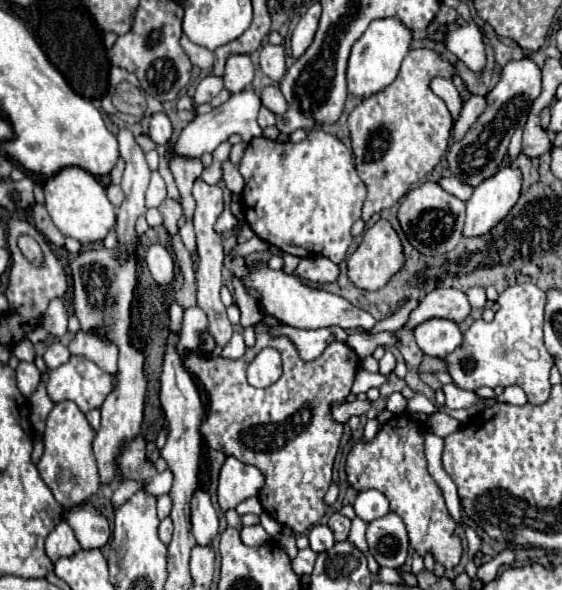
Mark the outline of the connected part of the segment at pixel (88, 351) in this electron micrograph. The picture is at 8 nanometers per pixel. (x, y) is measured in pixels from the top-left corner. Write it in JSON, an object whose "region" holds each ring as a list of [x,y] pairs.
{"region":[[[78,330],[74,340],[68,344],[68,350],[72,354],[80,354],[96,362],[104,372],[108,372],[112,378],[116,378],[118,372],[118,346],[94,332]]]}

